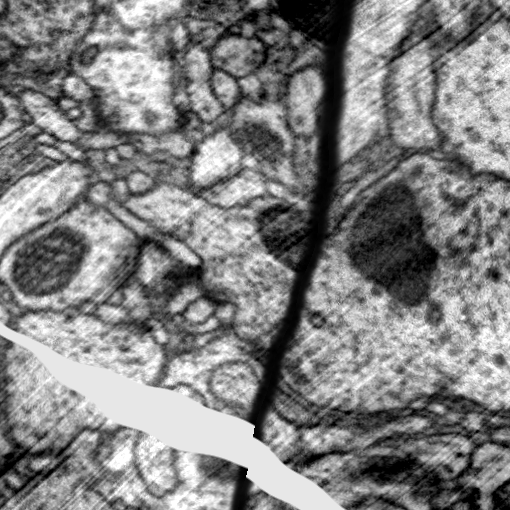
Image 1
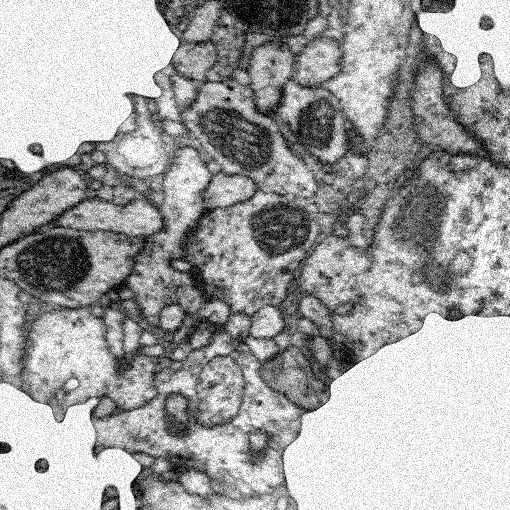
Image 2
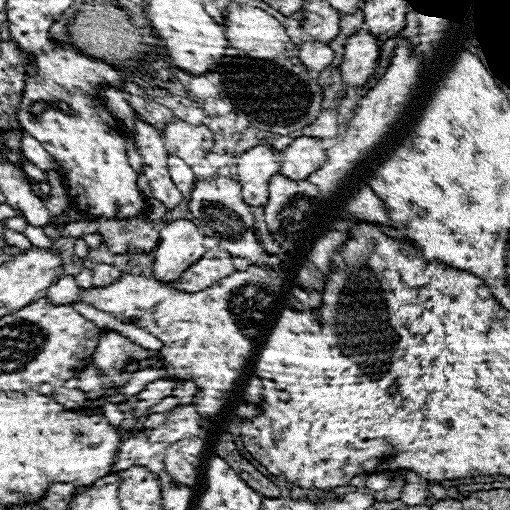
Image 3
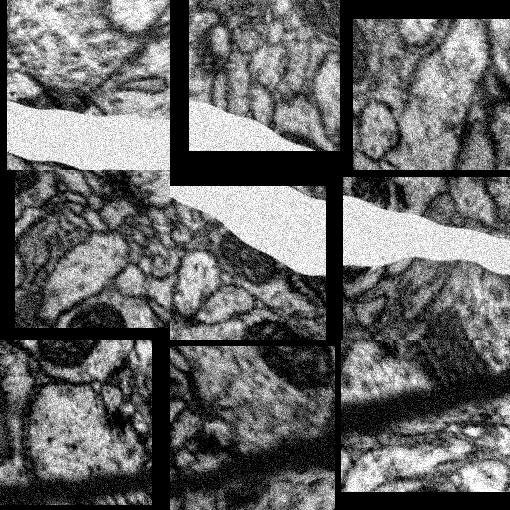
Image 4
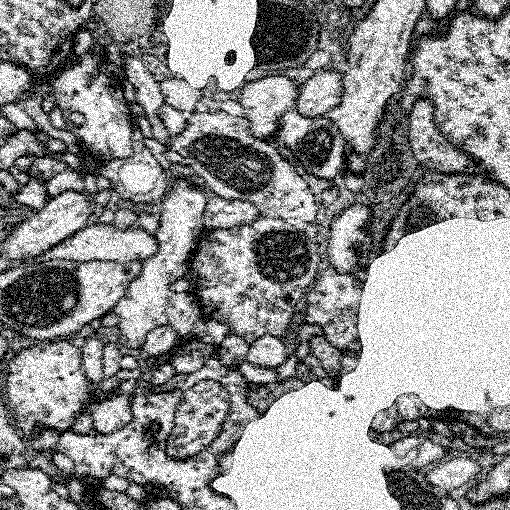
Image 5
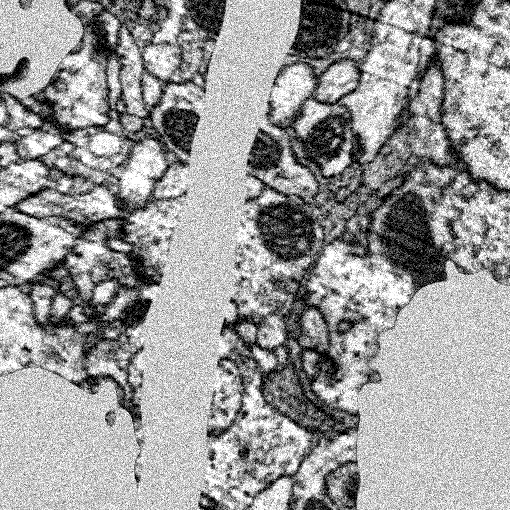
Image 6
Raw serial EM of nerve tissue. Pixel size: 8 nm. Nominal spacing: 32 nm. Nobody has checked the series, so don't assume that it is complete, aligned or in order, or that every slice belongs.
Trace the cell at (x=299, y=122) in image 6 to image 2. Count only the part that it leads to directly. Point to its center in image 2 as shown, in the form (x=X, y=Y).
(x=316, y=116)

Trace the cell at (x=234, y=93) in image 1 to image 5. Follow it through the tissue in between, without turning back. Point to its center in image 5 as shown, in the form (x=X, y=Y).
(x=174, y=121)

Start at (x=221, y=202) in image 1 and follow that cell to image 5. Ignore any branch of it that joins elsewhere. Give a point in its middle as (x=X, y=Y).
(x=219, y=214)

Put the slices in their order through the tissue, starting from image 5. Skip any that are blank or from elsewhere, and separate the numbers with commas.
5, 2, 6, 4, 3, 1

